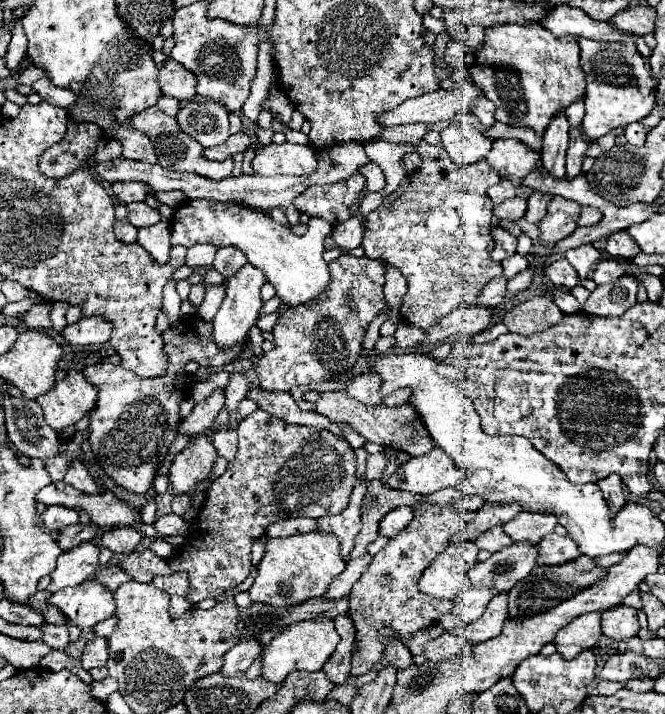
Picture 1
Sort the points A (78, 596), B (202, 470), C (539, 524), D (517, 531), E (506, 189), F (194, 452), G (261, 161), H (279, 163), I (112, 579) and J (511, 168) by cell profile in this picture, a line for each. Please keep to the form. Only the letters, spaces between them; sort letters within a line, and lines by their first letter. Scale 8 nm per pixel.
A
B F
C D
E
G H
I
J

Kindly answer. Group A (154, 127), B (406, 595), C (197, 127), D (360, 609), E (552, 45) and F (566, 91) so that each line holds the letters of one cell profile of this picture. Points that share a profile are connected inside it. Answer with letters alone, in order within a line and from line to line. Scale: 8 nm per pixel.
A
B D
C
E F

